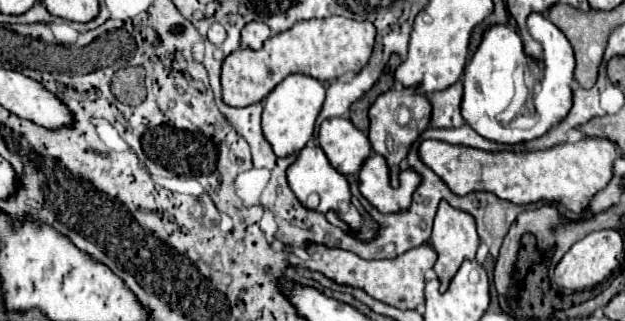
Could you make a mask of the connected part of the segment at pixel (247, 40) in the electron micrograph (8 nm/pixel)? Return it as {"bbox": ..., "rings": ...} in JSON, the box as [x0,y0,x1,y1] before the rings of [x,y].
{"bbox":[241,21,271,49],"rings":[[[259,21],[247,23],[241,31],[241,43],[249,49],[261,49],[269,37],[271,37],[271,29]]]}

